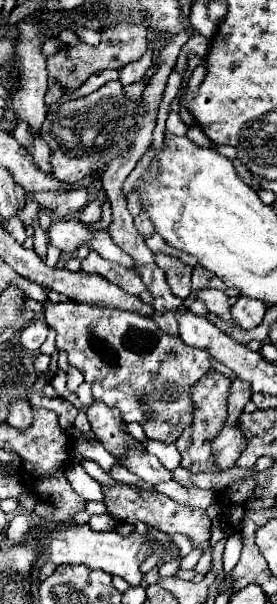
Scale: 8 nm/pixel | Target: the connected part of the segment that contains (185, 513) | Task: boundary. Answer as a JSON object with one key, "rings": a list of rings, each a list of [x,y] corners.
{"rings":[[[114,485],[114,487],[102,487],[104,491],[104,505],[108,507],[108,513],[112,517],[116,517],[118,521],[142,521],[150,527],[154,527],[156,531],[164,531],[164,533],[184,533],[190,541],[194,549],[202,549],[202,553],[206,553],[210,549],[210,517],[206,515],[204,509],[196,509],[196,507],[186,507],[180,505],[172,499],[168,499],[162,493],[150,493],[144,491],[140,487],[126,487],[126,485]]]}

